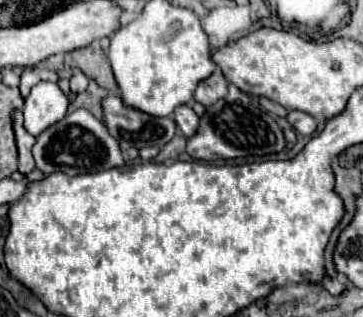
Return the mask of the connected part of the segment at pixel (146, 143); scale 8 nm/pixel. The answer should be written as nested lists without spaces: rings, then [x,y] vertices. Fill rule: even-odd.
[[[109,95],[103,101],[105,125],[109,133],[121,143],[121,149],[129,147],[163,147],[175,137],[177,125],[173,117],[153,117],[137,109],[127,109],[119,95]]]

